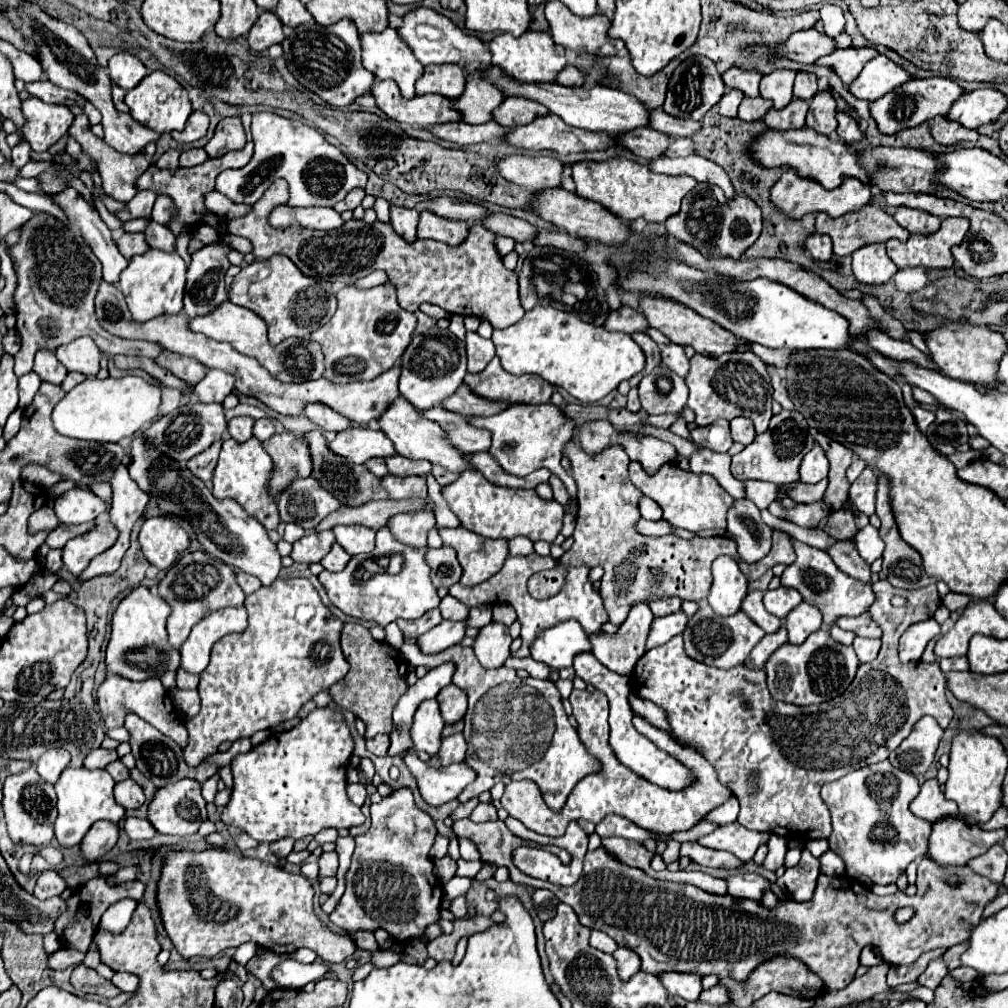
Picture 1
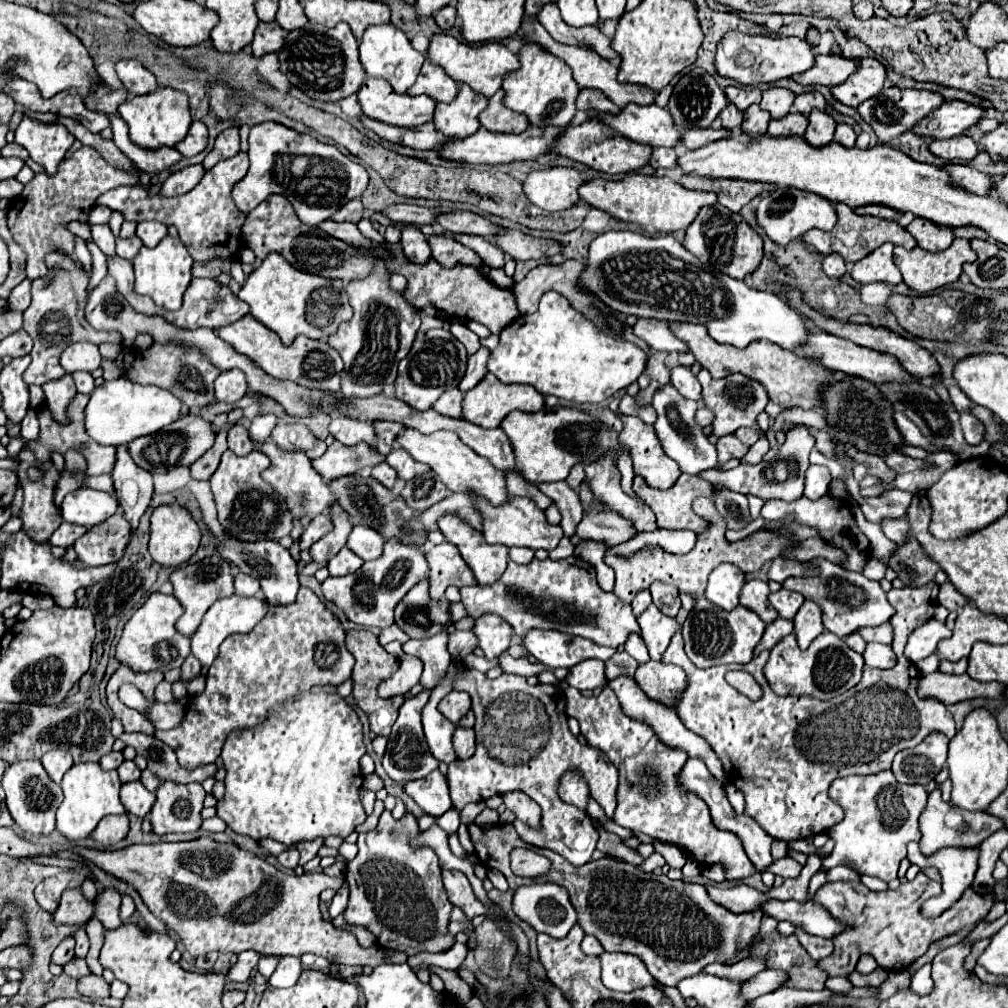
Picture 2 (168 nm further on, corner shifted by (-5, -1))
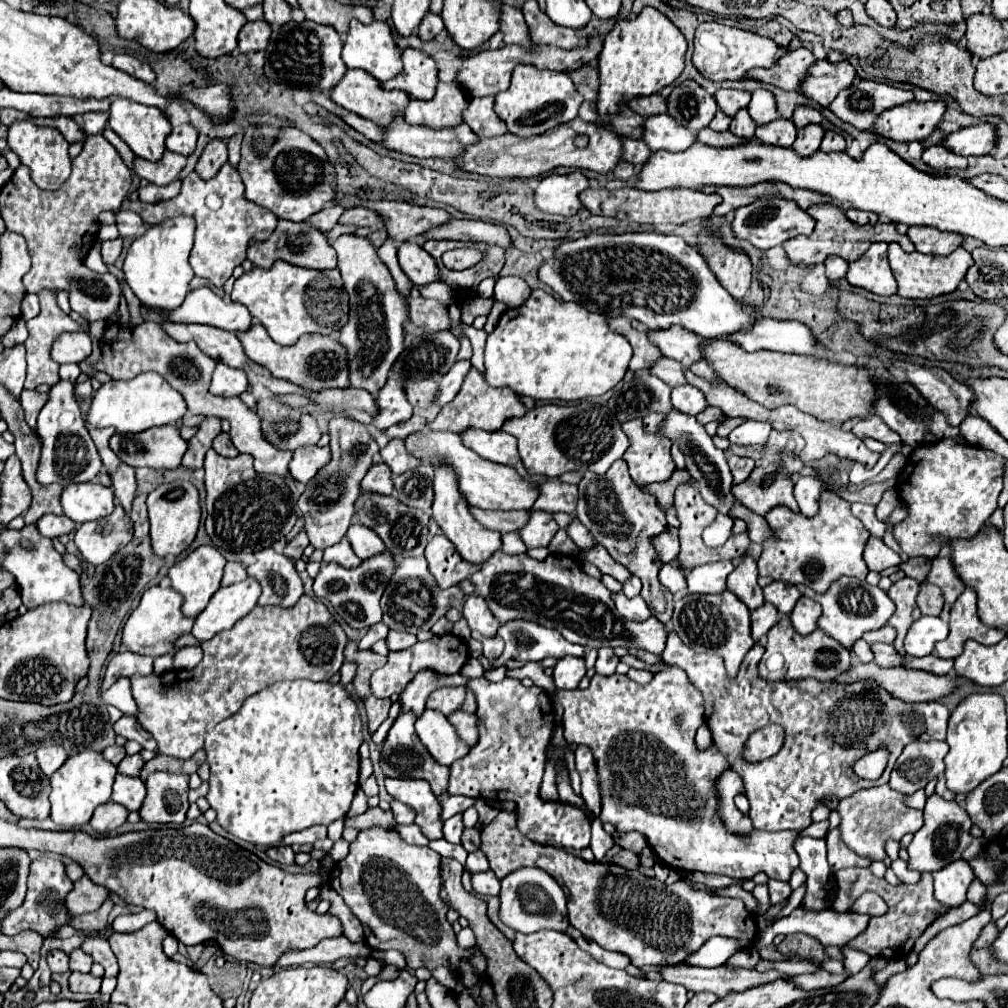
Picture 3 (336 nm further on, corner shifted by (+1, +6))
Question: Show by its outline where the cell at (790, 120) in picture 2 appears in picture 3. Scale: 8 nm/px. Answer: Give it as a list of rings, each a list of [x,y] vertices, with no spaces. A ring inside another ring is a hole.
[[[779,117],[779,119],[771,121],[769,125],[759,125],[757,131],[755,131],[755,137],[757,137],[761,143],[789,147],[789,145],[793,145],[793,141],[795,141],[795,137],[797,137],[797,127],[793,125],[791,119]]]

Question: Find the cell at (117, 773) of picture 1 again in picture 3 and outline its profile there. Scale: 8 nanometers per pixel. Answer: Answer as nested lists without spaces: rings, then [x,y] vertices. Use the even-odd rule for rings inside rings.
[[[127,755],[119,765],[117,771],[121,775],[129,775],[129,777],[139,777],[139,771],[143,767],[143,759],[139,755]]]

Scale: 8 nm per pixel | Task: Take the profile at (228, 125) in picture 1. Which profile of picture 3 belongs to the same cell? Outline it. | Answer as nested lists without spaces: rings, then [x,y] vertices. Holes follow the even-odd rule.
[[[213,139],[205,147],[203,155],[199,157],[195,171],[199,173],[199,177],[211,179],[225,161],[227,161],[227,141],[225,139]]]

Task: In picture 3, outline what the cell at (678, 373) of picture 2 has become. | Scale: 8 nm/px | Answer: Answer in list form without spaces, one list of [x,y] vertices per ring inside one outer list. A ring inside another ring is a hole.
[[[677,385],[671,389],[671,403],[677,411],[697,415],[707,407],[705,395],[699,389],[693,389],[693,385]]]

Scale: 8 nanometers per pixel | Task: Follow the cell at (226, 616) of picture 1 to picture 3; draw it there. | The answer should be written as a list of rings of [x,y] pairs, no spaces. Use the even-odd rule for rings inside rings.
[[[247,577],[237,585],[221,587],[205,607],[201,615],[197,615],[193,623],[193,637],[199,641],[209,641],[223,629],[231,629],[241,617],[245,617],[255,605],[261,595],[261,585]]]

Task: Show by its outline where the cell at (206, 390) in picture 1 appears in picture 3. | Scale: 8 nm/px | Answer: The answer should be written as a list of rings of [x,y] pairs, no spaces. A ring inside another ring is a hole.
[[[217,363],[209,391],[213,395],[237,397],[247,389],[247,375],[241,369],[233,369],[225,363]]]

